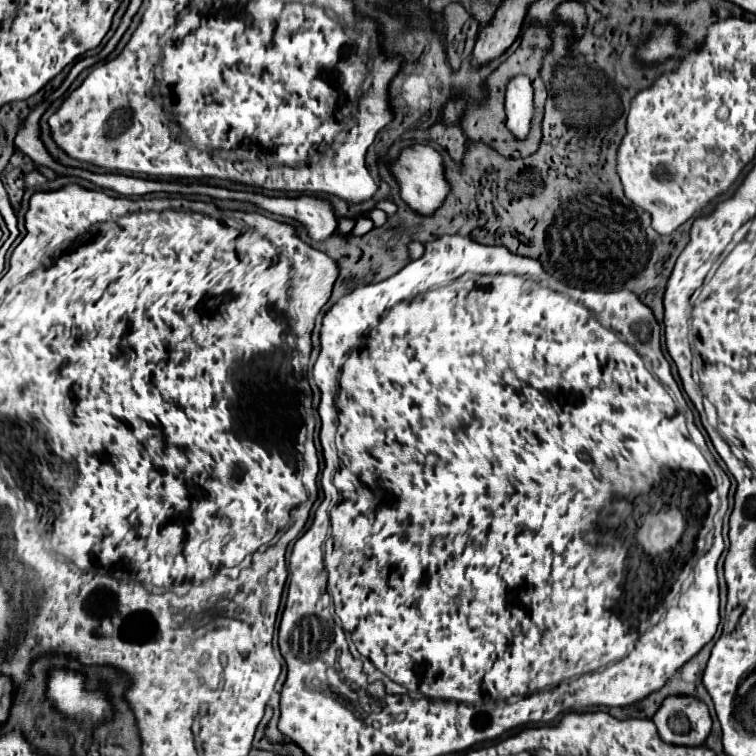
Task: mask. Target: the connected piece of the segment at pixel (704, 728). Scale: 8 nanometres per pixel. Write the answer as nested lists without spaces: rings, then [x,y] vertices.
[[[668,695],[652,721],[660,737],[674,745],[702,745],[712,727],[706,703],[692,695]]]

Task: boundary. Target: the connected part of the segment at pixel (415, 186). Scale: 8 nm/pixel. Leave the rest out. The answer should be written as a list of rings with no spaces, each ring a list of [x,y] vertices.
[[[412,145],[412,147],[406,147],[398,155],[398,159],[394,159],[388,165],[388,169],[390,169],[392,177],[400,185],[400,197],[402,197],[402,201],[414,213],[418,213],[422,217],[434,215],[434,211],[442,207],[446,195],[450,193],[450,183],[444,177],[444,161],[442,161],[442,155],[436,149],[428,147],[428,145]]]

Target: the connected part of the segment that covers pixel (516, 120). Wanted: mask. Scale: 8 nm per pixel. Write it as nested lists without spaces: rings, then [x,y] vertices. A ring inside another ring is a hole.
[[[518,75],[508,83],[506,89],[506,127],[514,137],[524,139],[530,131],[532,117],[532,85],[526,75]]]

